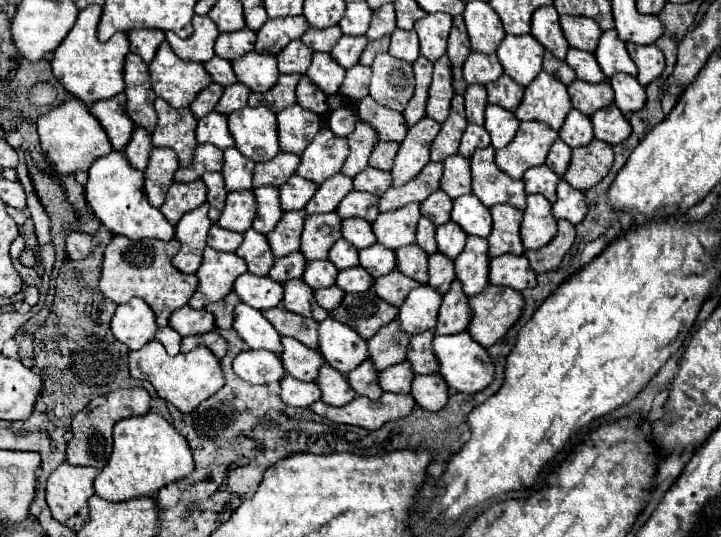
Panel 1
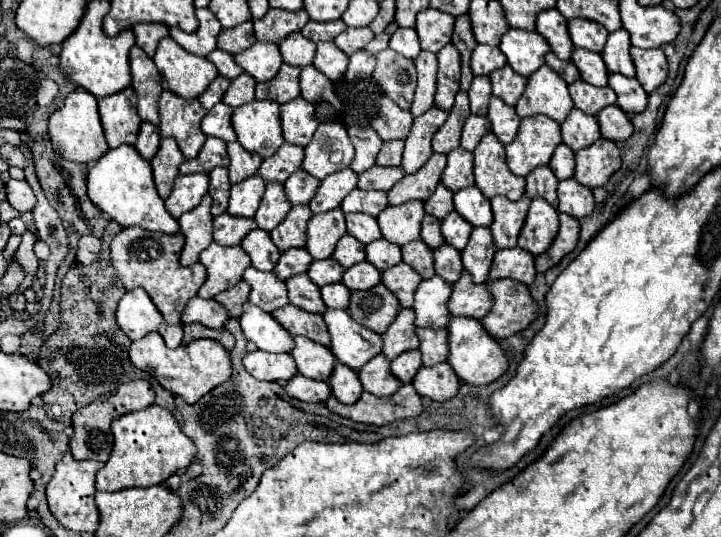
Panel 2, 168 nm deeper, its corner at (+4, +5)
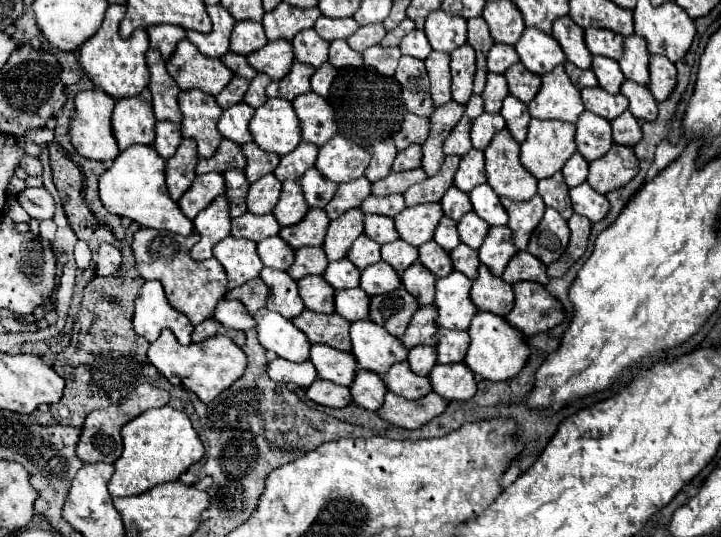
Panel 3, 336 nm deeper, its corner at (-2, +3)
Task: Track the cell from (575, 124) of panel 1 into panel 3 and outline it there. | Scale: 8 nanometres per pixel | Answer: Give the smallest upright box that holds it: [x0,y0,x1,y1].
[575,111,613,161]

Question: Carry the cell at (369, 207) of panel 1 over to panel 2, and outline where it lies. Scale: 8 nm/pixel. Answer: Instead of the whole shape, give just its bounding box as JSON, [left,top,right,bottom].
[341,189,389,217]

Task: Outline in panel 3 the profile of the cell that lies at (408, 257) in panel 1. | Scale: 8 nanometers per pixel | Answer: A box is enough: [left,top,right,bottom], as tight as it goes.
[419,241,453,277]

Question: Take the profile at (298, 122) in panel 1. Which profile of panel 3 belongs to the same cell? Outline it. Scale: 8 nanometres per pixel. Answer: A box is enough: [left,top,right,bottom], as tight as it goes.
[293,93,337,147]

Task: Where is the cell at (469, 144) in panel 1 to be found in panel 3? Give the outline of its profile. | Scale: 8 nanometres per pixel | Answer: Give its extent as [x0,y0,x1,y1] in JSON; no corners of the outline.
[471,113,505,149]

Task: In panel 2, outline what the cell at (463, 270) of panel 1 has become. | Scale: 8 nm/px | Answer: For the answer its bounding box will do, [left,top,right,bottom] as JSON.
[461,227,497,283]

